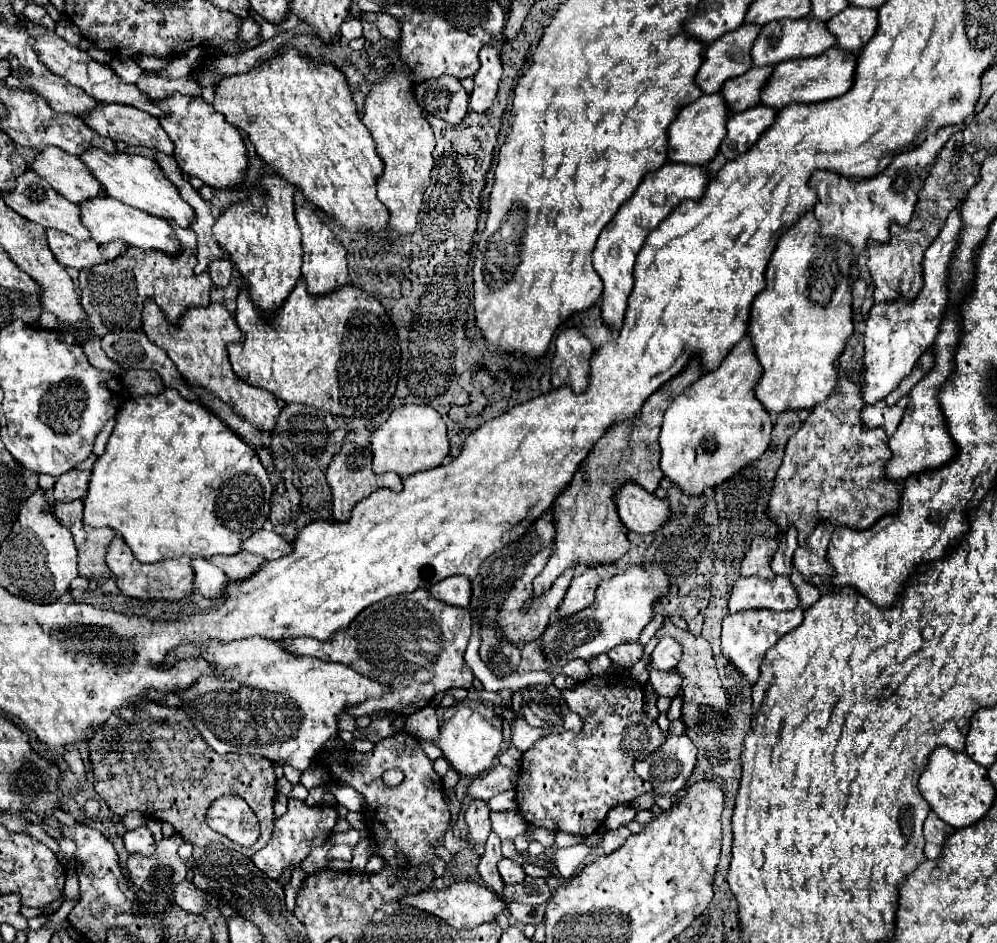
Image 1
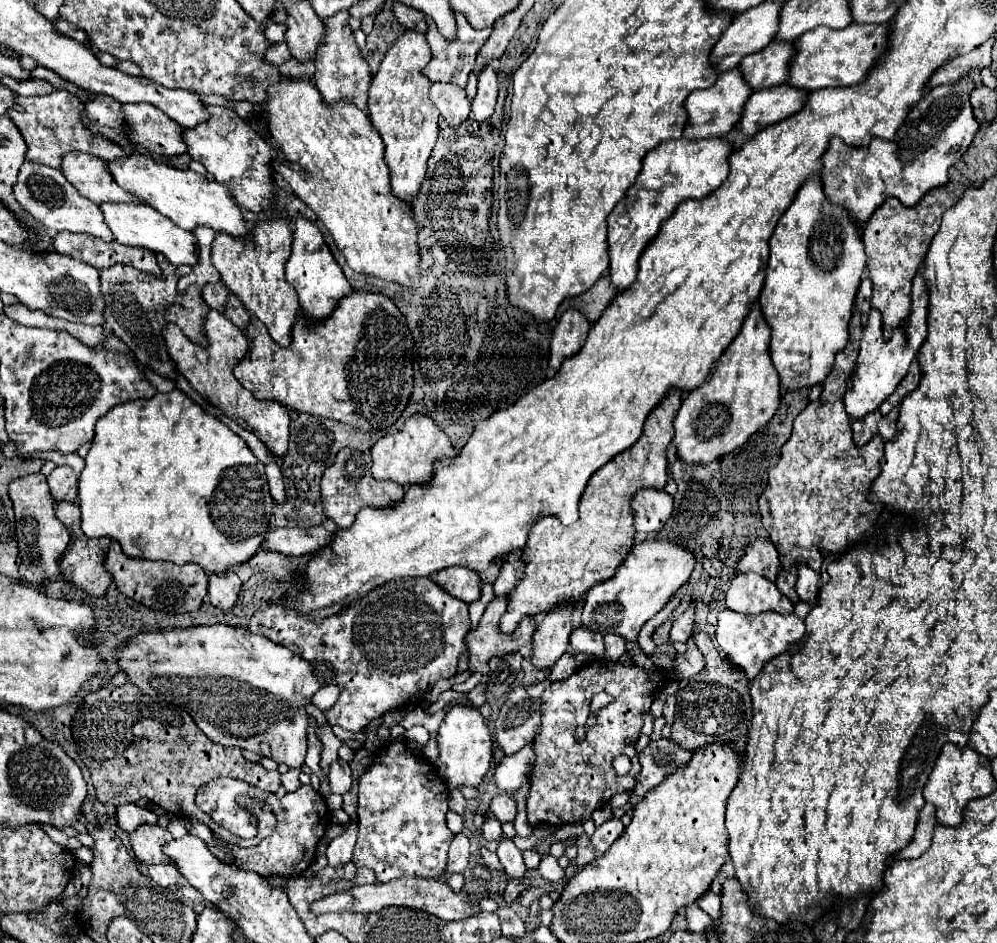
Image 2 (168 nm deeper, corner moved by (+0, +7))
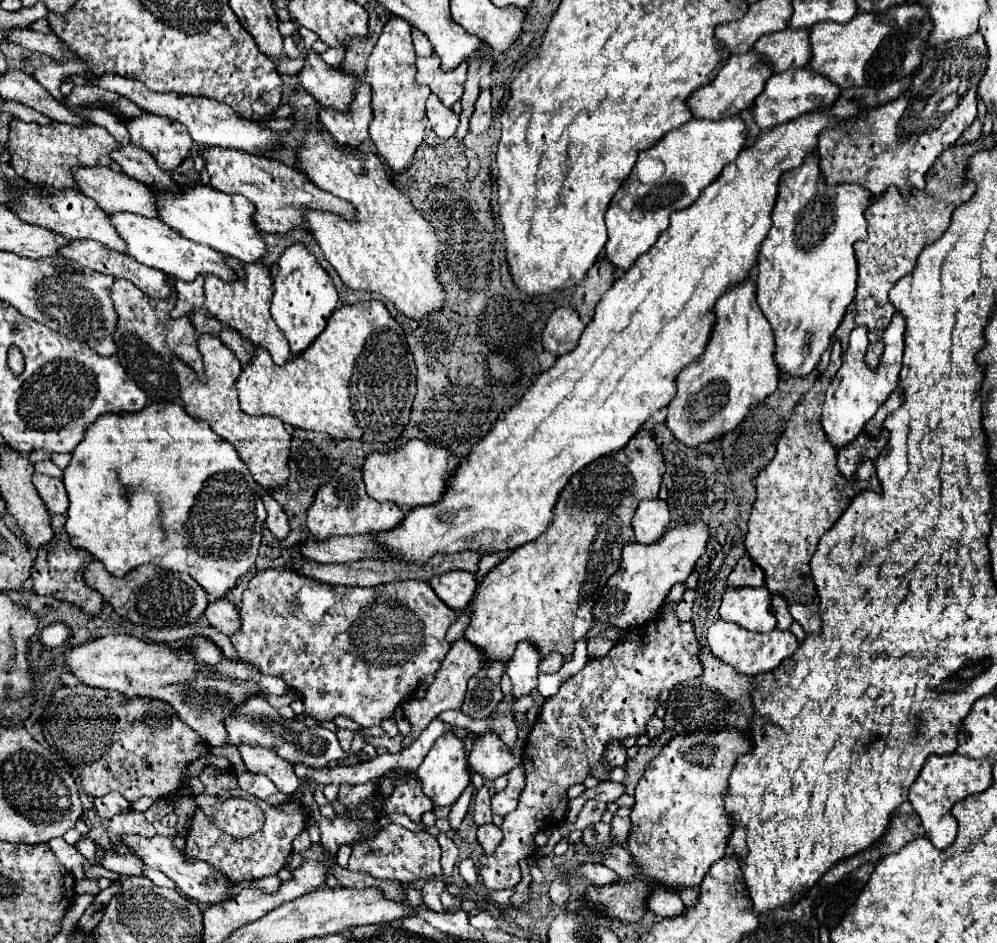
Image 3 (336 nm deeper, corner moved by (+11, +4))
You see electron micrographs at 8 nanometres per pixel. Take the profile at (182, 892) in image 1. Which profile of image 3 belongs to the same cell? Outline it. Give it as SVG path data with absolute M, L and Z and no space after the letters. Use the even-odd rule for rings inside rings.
M106 852L100 864L120 876L136 876L136 874L142 876L146 868L136 854L120 854L120 852Z

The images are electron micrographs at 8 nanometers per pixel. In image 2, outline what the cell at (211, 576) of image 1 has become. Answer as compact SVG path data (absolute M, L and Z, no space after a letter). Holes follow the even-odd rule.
M235 571L227 573L227 577L209 575L209 595L207 595L207 599L213 607L229 611L229 609L233 609L233 605L237 601L239 589L241 589L241 579L235 575Z

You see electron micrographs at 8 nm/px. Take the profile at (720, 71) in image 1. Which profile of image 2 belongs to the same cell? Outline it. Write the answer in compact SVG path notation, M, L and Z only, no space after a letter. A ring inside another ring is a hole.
M763 1L761 5L751 7L751 9L743 11L743 13L739 13L733 19L733 23L729 25L729 29L723 31L721 39L715 43L715 47L711 51L711 63L717 67L719 73L735 69L745 55L751 55L751 53L763 49L771 39L775 39L775 35L779 31L779 13L781 13L781 7L783 7L783 3Z

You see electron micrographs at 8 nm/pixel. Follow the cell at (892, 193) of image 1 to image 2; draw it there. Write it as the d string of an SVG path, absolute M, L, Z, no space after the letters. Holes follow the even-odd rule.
M971 69L957 83L925 91L923 97L909 109L907 119L897 131L895 141L903 143L873 139L867 147L851 147L839 137L833 137L823 155L821 173L823 189L829 201L847 207L853 219L863 225L887 197L897 197L903 205L911 207L927 191L945 185L949 167L955 159L961 159L979 129L969 101L971 91L981 85L979 73L979 69Z

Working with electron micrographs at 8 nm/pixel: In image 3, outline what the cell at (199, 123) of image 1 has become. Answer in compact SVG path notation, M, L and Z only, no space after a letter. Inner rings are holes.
M200 148L198 154L206 162L206 170L210 174L210 184L216 190L228 192L228 194L242 194L254 204L254 216L252 220L262 232L278 234L288 232L294 226L304 226L304 210L316 208L316 210L330 210L340 212L340 216L350 218L354 214L352 204L332 196L326 190L320 190L316 184L308 180L306 174L302 174L296 168L290 168L278 160L248 154L242 150L226 150L226 148Z

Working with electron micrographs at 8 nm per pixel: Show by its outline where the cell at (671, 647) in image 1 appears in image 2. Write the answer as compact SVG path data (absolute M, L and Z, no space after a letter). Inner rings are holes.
M691 601L687 611L681 613L675 621L673 621L673 629L671 629L671 641L681 641L687 643L687 639L693 633L693 621L695 621L695 603Z

